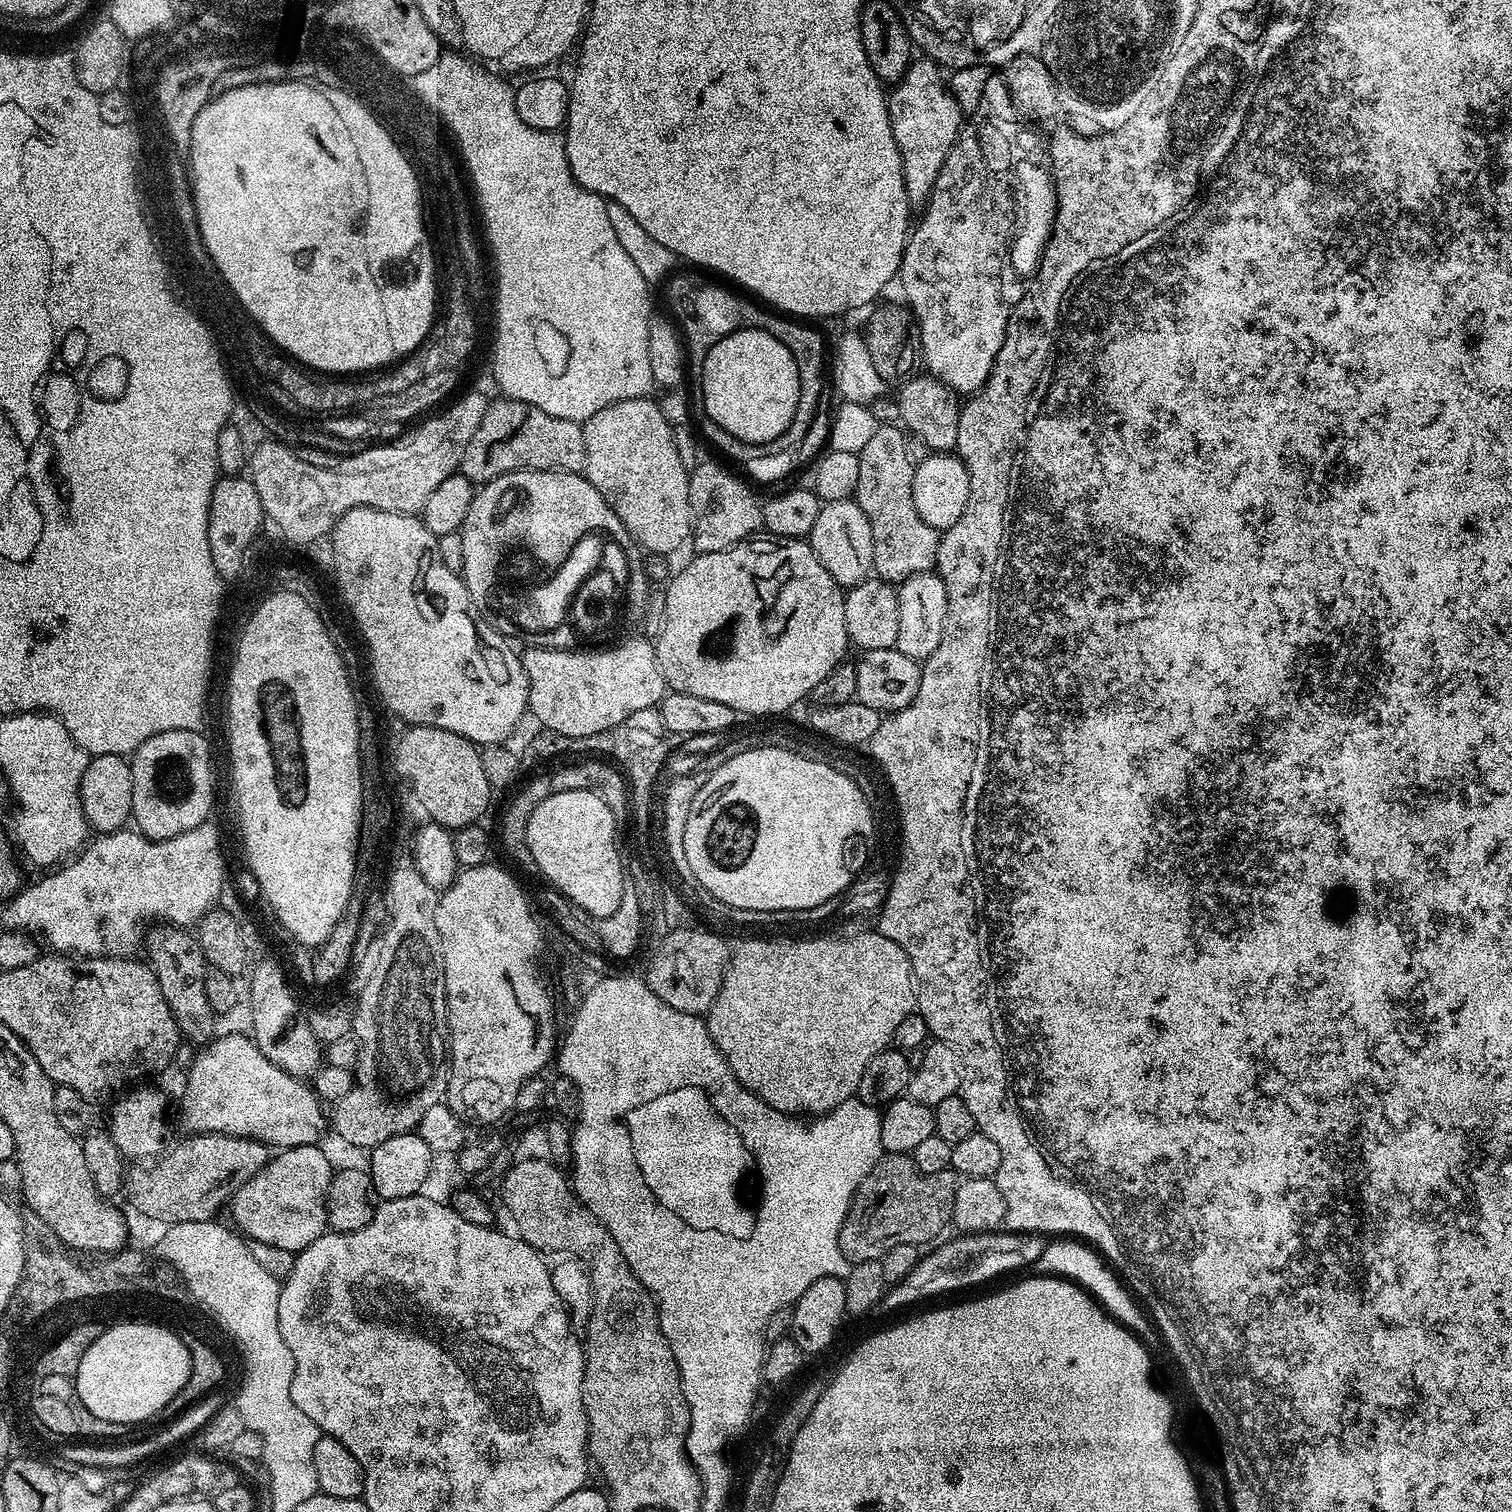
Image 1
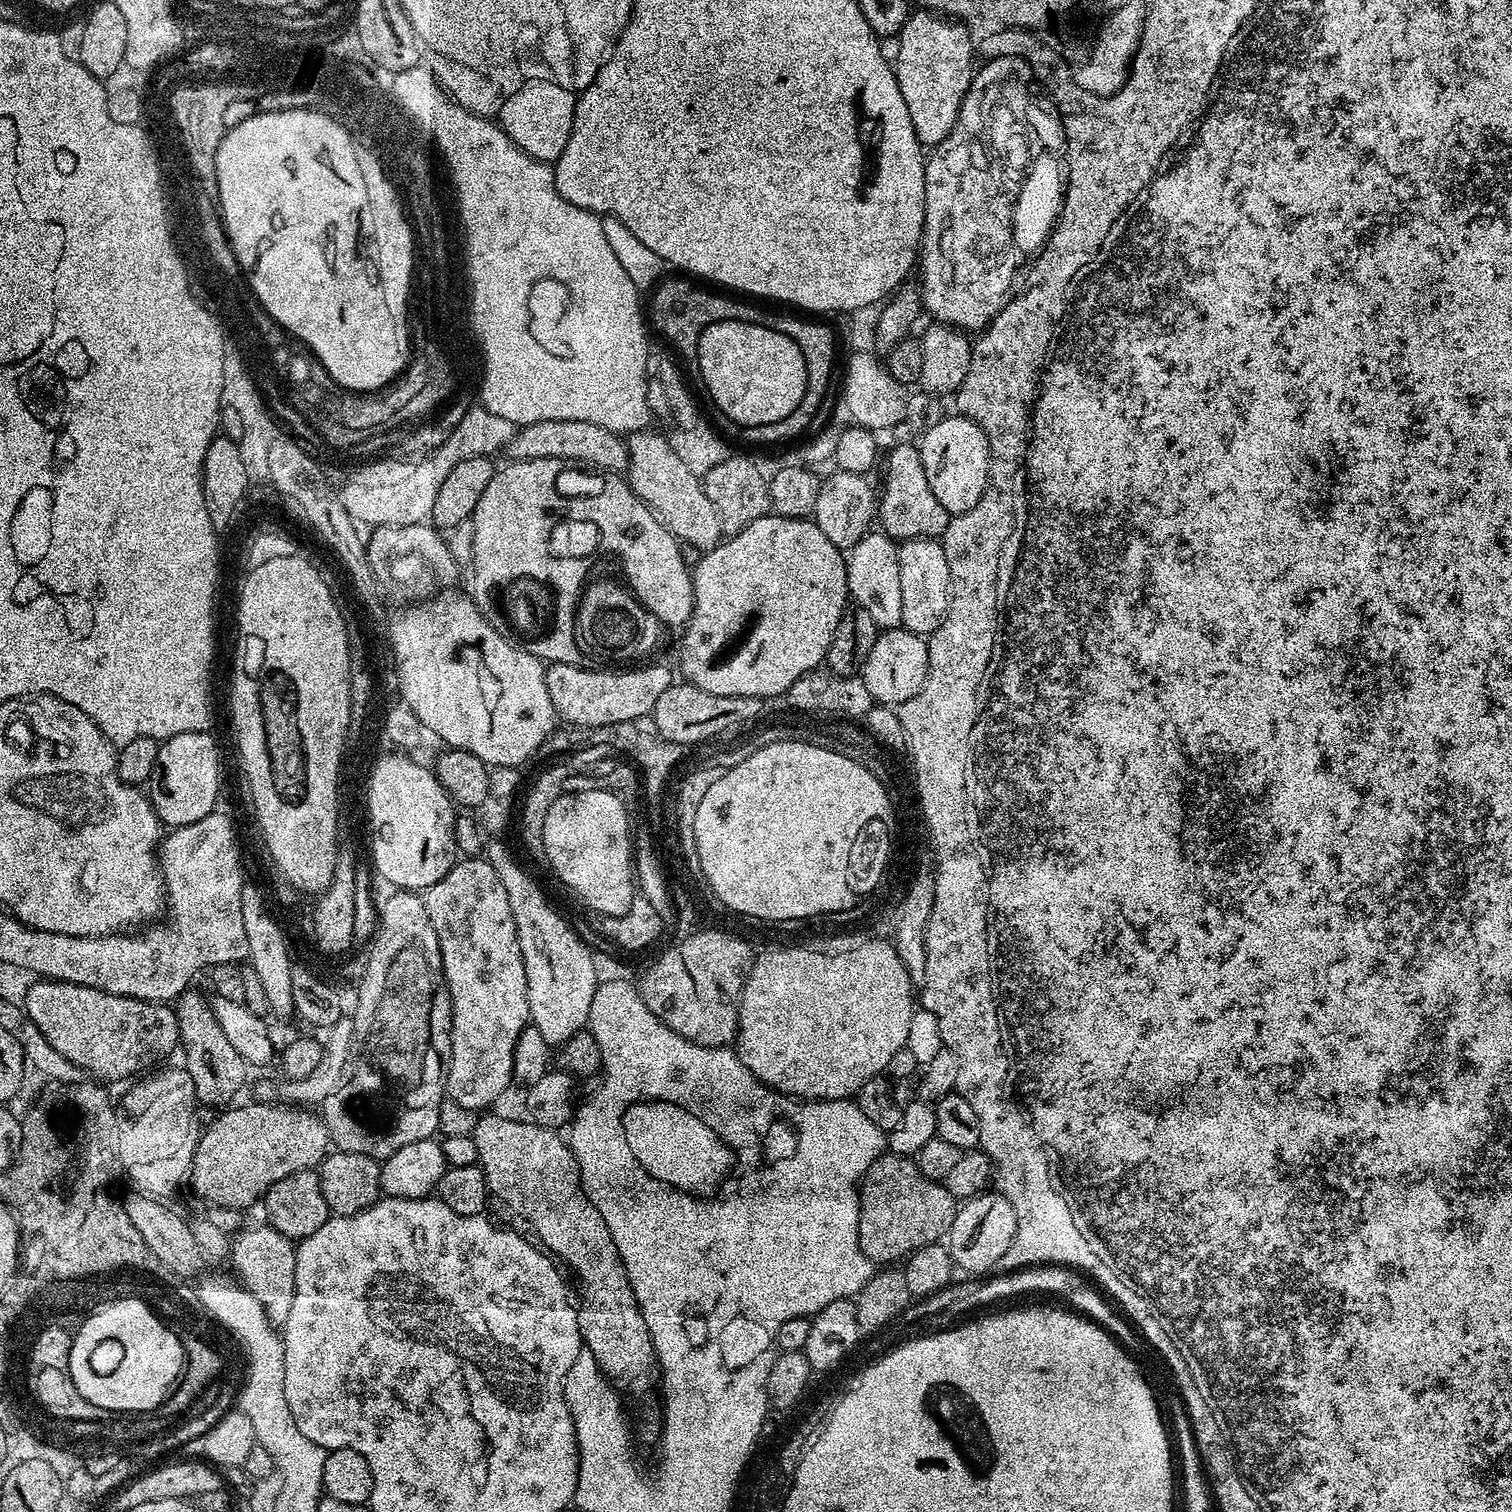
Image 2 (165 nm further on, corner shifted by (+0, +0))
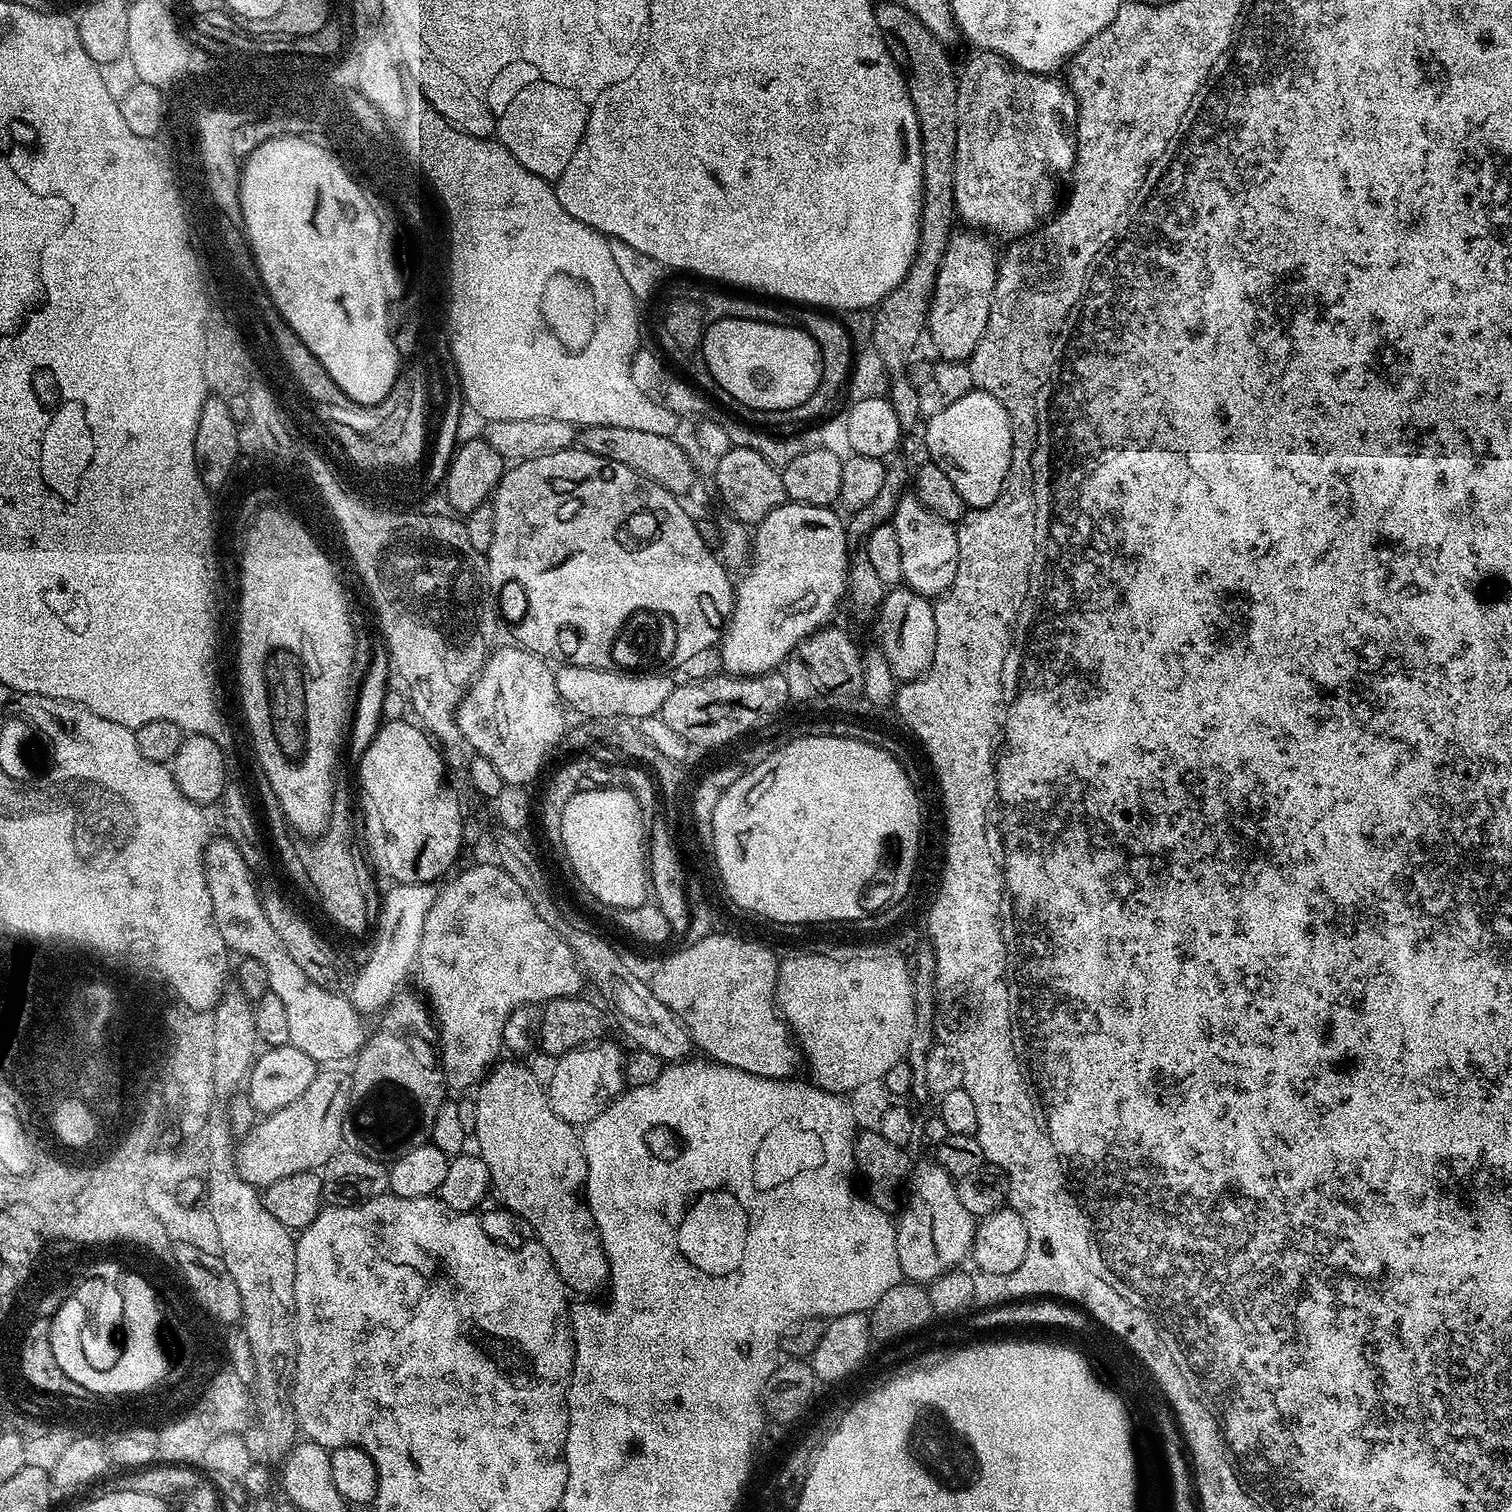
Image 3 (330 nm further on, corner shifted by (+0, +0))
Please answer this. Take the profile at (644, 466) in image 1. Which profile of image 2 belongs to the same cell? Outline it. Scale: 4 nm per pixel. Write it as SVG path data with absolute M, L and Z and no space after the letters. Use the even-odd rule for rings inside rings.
M653 430L634 432L627 437L630 463L626 469L628 485L646 502L646 506L689 549L697 548L703 554L716 547L722 540L720 519L714 510L714 502L706 498L701 477L690 472L671 448L667 435L659 436Z

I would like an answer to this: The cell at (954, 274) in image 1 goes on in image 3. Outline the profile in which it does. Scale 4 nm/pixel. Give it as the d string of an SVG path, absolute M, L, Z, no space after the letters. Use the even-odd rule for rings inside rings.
M983 50L959 73L956 85L958 98L958 146L954 154L954 198L956 215L972 228L985 228L996 236L1005 236L1005 241L1019 240L1027 236L1032 211L1029 207L1029 192L1033 180L1044 168L1046 154L1054 147L1052 131L1056 128L1055 112L1066 100L1066 92L1056 78L1044 74L1023 72L1012 61L996 52Z

